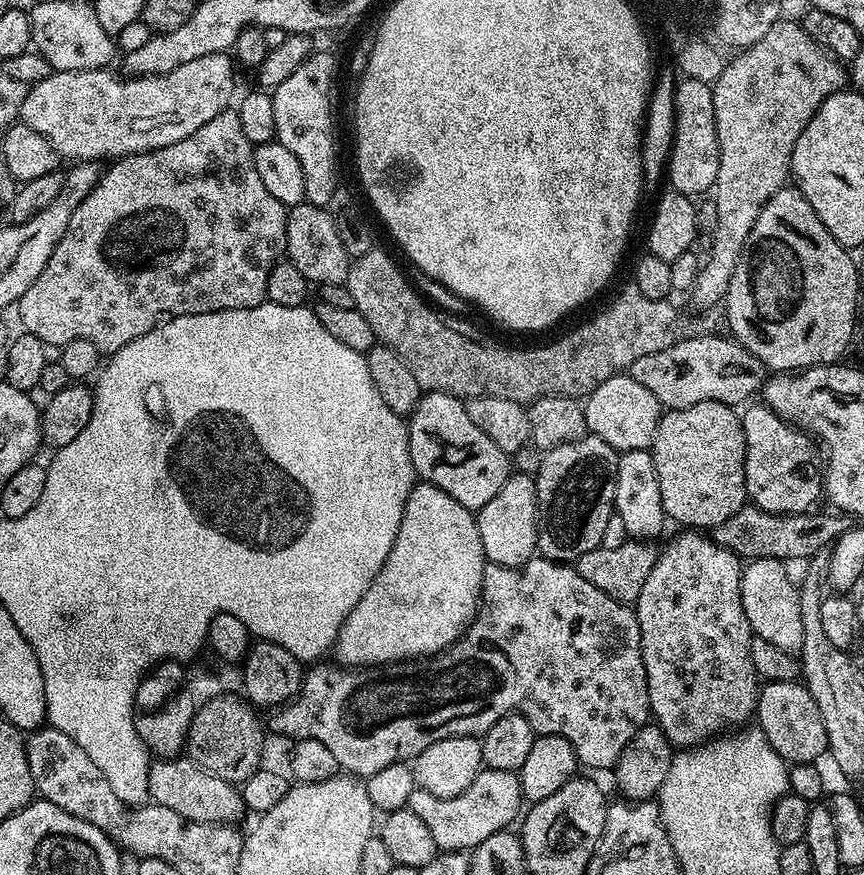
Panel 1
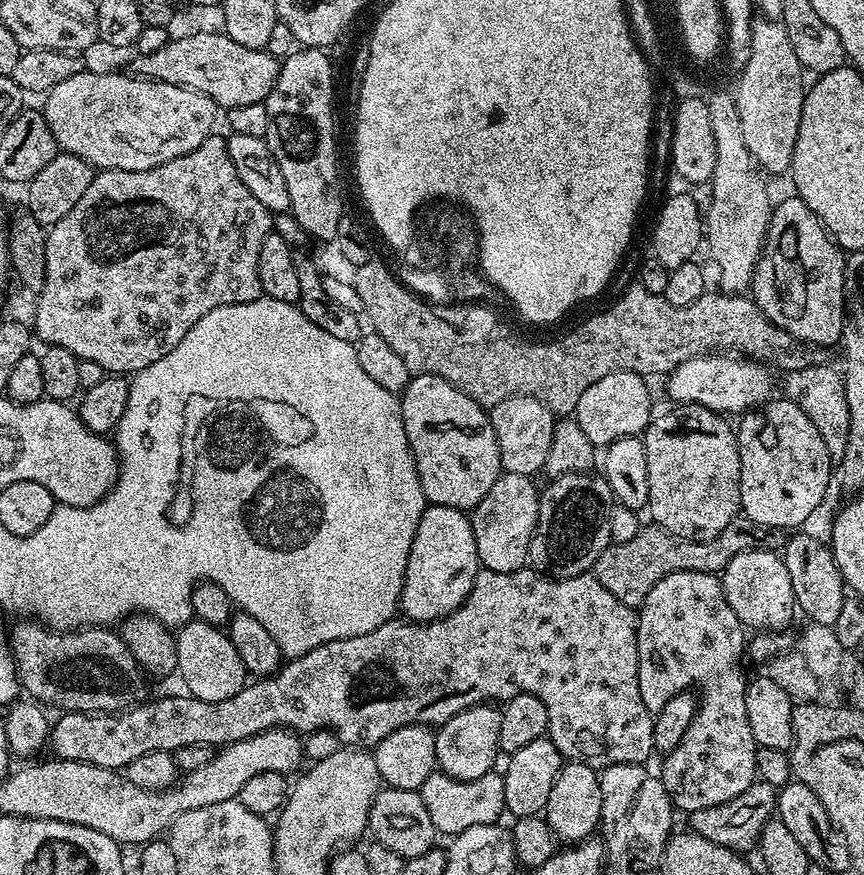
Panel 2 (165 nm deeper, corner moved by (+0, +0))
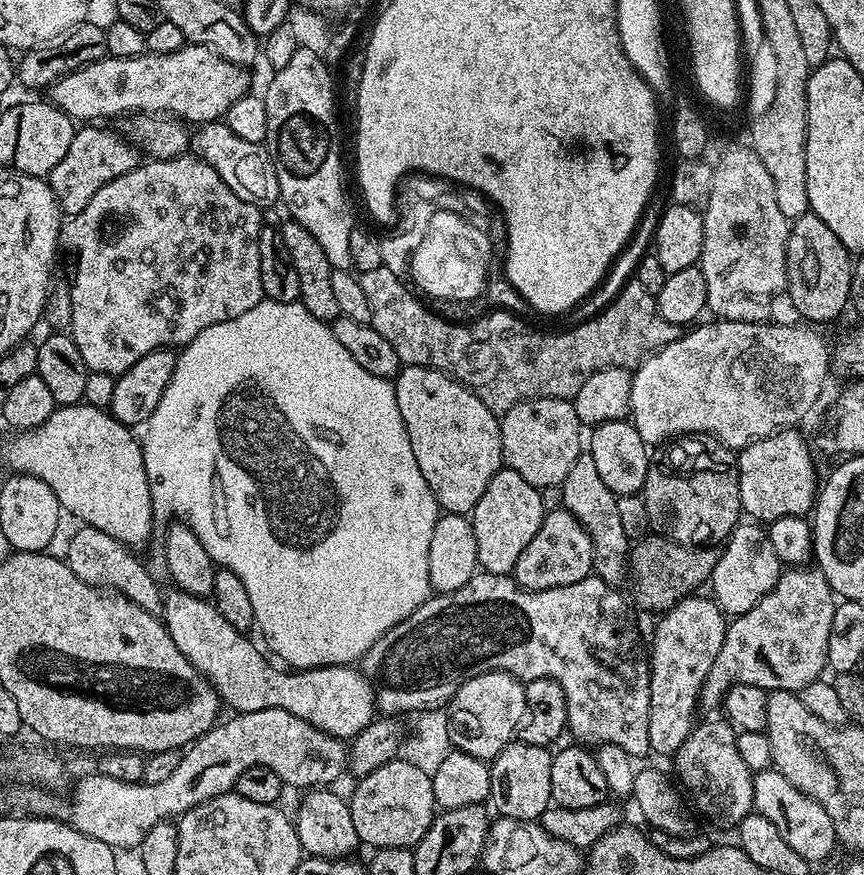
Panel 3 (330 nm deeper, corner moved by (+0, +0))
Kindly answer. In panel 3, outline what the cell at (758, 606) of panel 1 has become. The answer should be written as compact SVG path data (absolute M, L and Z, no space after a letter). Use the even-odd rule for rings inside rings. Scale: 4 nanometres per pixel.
M741 522L719 549L710 581L711 599L715 600L725 617L741 616L746 614L746 610L754 610L754 606L774 590L781 571L780 559L778 554L774 554L774 546L770 546L767 531L759 523Z

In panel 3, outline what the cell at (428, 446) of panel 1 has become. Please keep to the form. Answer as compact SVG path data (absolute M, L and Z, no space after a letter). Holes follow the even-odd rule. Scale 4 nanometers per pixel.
M413 364L401 367L394 377L398 410L402 410L402 422L406 422L406 434L410 434L410 447L422 469L422 478L434 490L434 498L448 514L471 514L478 506L478 498L490 486L490 478L502 467L504 455L500 441L500 422L497 413L487 408L476 393L465 384L439 372L436 368L423 368Z

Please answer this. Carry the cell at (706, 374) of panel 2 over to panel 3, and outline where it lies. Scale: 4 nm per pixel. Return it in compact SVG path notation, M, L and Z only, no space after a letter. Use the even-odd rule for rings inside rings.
M719 318L711 321L713 324L700 322L691 330L685 331L677 340L670 342L666 347L653 352L643 364L632 372L632 389L630 390L630 406L632 411L630 419L638 434L642 434L644 443L649 446L660 446L665 442L685 434L699 434L712 436L720 440L728 448L739 450L753 444L755 440L761 440L772 436L776 432L792 430L796 423L811 410L824 388L824 379L830 376L830 340L823 336L819 327L808 322L800 324L768 324L769 322L746 322L745 320L722 320Z

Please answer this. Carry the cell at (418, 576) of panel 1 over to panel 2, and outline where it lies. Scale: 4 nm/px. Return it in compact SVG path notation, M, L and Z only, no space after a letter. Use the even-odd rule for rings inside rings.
M428 504L418 522L418 530L414 530L414 542L410 542L399 611L417 622L441 620L462 607L480 570L469 513L450 506Z

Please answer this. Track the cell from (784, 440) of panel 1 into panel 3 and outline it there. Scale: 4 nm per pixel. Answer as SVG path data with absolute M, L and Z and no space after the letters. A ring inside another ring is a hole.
M785 430L776 432L753 444L747 444L738 452L740 470L740 507L748 512L753 521L771 522L787 516L808 516L813 511L818 495L818 479L816 480L816 464L812 461L812 452L808 444L799 436L799 431Z

